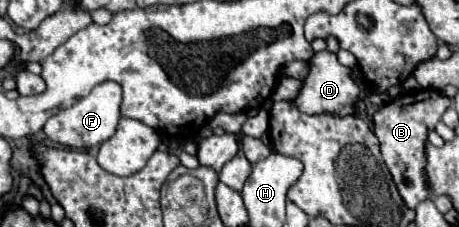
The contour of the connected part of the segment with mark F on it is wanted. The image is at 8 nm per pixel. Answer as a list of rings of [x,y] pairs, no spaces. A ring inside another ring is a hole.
[[[114,81],[100,83],[78,103],[52,115],[44,125],[44,133],[50,141],[60,143],[64,147],[74,147],[74,149],[96,147],[96,145],[108,141],[108,137],[112,137],[112,133],[116,131],[116,125],[120,119],[120,101],[122,101],[122,89],[118,83],[114,83]]]

